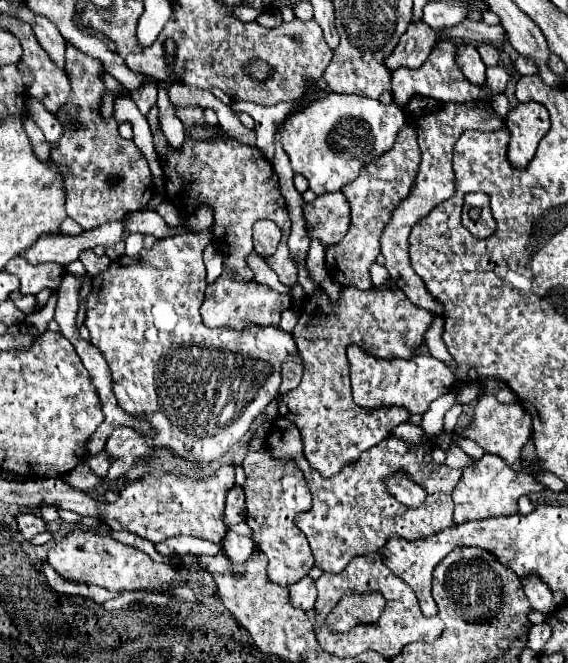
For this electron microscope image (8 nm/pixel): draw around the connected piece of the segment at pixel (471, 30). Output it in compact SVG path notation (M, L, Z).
M469 18L455 24L453 28L445 28L443 36L471 44L499 44L505 40L501 26L489 26L485 22L473 22Z

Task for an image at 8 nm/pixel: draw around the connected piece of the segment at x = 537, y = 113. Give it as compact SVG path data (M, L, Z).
M535 102L519 104L507 114L507 128L511 130L509 162L517 168L525 168L535 156L537 144L549 132L549 112Z

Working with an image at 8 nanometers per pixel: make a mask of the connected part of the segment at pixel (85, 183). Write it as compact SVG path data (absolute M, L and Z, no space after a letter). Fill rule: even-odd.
M67 44L65 72L71 82L71 96L57 112L57 118L66 125L66 130L59 142L51 144L50 159L65 178L67 216L81 224L83 230L91 230L105 222L123 220L129 212L145 208L155 186L145 156L131 140L119 136L119 122L113 116L101 116L101 98L105 92L101 62ZM71 122L78 122L80 126L69 127Z

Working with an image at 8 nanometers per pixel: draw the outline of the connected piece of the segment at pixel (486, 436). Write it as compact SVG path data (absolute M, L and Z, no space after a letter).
M488 378L483 381L485 386L485 396L479 398L473 418L467 426L459 428L455 434L459 438L467 438L477 442L485 452L497 454L505 460L507 466L513 466L521 458L521 448L531 440L531 415L523 408L520 403L501 404L495 400L495 390L497 386L503 384L499 378Z

